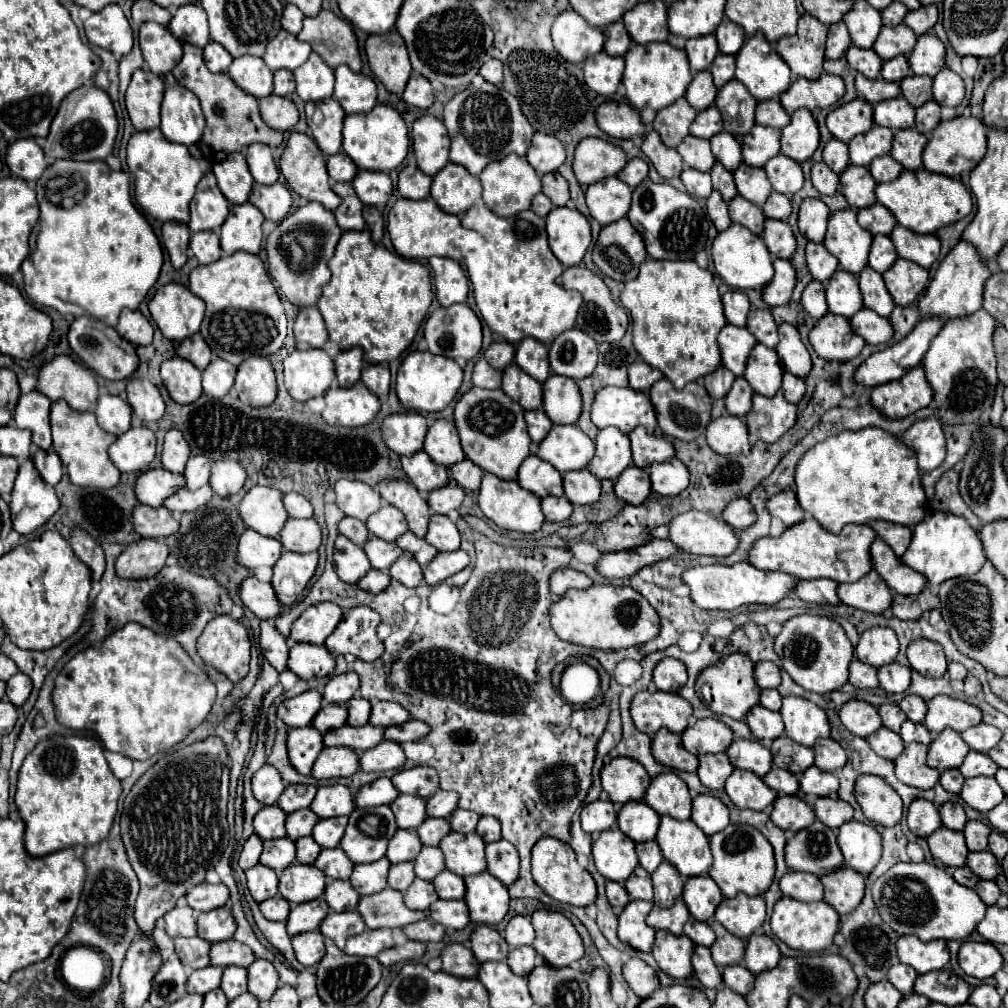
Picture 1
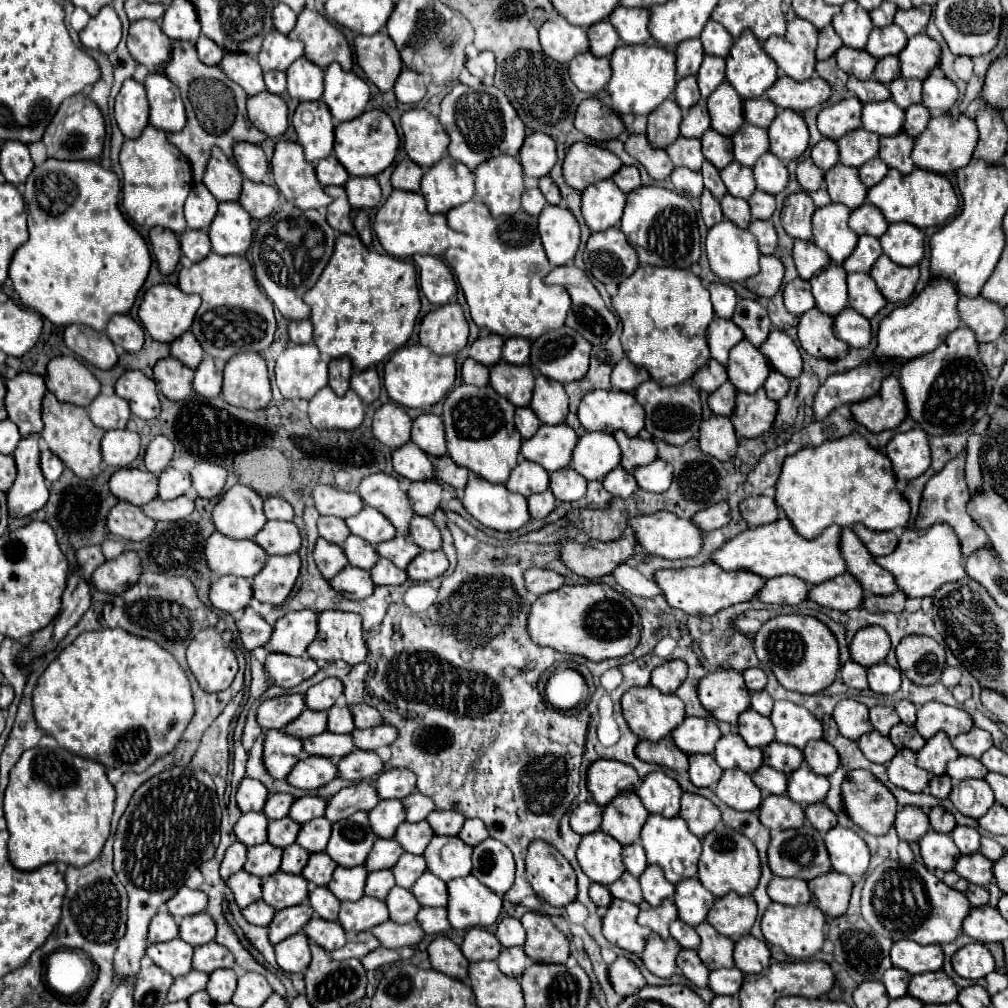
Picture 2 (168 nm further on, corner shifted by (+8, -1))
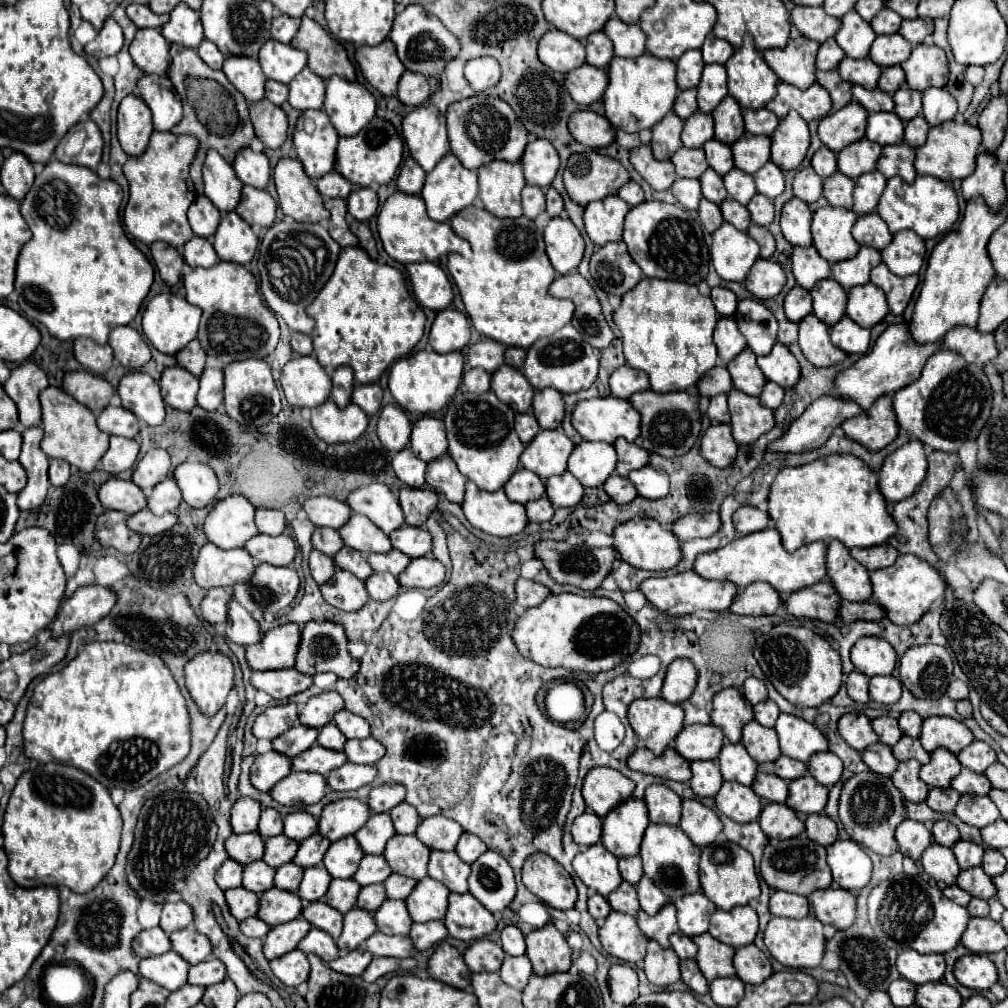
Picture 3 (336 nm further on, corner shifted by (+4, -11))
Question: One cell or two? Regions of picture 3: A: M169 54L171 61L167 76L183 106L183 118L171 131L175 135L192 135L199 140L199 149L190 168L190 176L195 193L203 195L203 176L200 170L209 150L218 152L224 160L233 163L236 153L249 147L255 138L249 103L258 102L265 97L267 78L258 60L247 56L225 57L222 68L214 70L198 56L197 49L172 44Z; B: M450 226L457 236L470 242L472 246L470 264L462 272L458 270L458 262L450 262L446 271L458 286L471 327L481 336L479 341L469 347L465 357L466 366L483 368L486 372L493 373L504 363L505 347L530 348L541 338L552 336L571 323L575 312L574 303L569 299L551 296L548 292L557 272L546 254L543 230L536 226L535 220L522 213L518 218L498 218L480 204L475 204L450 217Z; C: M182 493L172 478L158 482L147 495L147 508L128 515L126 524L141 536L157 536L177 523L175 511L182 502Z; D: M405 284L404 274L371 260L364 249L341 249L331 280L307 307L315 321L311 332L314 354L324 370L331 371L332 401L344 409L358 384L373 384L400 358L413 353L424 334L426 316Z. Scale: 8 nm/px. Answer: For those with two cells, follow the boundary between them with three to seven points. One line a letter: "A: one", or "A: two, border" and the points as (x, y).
A: two, border (221, 68), (228, 81), (249, 102)
B: two, border (481, 337), (490, 337), (505, 346)
C: two, border (147, 509), (156, 515), (166, 512), (174, 513)
D: two, border (331, 371), (340, 365), (347, 365), (352, 371), (355, 384)

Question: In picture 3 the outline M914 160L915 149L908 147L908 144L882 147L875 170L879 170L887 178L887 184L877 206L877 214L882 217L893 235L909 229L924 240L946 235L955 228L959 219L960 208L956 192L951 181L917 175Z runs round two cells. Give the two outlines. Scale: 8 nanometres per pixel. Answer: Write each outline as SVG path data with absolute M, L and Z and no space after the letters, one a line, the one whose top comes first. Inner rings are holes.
M908 144L886 145L882 147L875 170L879 170L887 179L901 176L905 182L911 184L917 176L914 160L915 149L908 147Z
M917 175L908 184L901 176L887 179L884 192L877 206L877 214L887 224L891 234L912 229L924 240L946 235L953 230L959 219L958 198L951 181L940 180L934 176Z

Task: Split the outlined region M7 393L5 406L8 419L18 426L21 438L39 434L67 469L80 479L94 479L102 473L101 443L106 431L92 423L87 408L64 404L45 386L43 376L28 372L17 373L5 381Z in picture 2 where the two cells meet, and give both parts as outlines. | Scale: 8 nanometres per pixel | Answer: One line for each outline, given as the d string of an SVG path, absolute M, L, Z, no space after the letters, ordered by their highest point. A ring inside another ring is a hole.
M28 372L17 373L5 381L7 393L5 406L8 419L18 426L21 438L32 434L41 435L44 428L41 419L41 404L46 389L43 376Z
M46 392L41 404L41 419L44 425L40 437L44 438L52 451L67 469L80 479L94 479L102 473L101 443L106 431L92 423L87 408L64 404L52 392Z

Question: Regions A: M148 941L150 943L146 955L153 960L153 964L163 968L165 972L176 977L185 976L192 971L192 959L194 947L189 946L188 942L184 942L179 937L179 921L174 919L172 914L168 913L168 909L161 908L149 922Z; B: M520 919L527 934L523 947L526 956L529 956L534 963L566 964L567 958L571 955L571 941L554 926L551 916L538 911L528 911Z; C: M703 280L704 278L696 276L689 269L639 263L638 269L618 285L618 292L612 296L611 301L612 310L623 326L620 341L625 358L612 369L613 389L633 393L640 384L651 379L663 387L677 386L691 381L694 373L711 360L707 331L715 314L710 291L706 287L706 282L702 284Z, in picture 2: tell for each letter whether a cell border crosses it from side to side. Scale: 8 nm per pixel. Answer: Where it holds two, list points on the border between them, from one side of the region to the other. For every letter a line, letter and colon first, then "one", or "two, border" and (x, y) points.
A: two, border (179, 937), (164, 941), (150, 944)
B: one
C: two, border (625, 357), (636, 365), (642, 366), (651, 378)

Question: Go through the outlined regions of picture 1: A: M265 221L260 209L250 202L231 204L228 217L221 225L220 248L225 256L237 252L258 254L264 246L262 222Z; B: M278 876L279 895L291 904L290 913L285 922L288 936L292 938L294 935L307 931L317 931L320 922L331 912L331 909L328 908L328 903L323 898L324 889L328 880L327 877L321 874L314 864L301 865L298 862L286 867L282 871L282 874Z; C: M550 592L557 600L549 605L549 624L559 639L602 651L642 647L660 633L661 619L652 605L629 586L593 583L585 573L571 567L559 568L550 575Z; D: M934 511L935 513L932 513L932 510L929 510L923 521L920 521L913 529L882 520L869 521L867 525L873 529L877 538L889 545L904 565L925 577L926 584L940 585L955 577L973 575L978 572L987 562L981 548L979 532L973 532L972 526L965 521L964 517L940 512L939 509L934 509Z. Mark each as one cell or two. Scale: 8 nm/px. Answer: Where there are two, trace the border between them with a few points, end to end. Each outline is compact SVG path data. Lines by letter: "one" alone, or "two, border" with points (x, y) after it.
A: one
B: two, border (322, 896), (306, 900), (291, 906)
C: two, border (593, 584), (583, 589), (568, 588), (558, 597)
D: two, border (912, 529), (909, 544), (899, 558)

